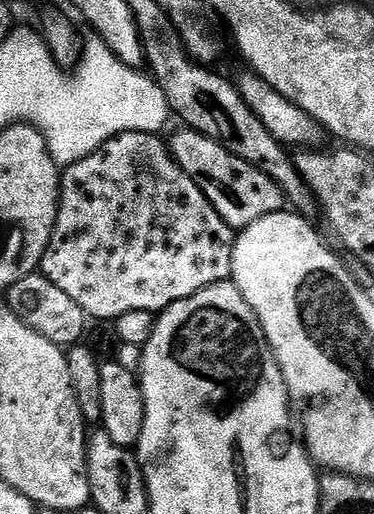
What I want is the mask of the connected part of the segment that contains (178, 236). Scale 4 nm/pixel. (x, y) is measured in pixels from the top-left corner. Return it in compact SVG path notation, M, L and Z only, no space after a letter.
M119 133L113 139L109 139L95 153L90 153L85 159L77 163L66 166L62 170L59 178L59 210L57 211L57 223L53 227L53 235L49 247L43 256L41 272L44 277L50 279L77 307L81 307L88 318L99 321L114 322L116 317L125 315L125 311L149 311L158 314L167 309L173 303L181 299L189 299L197 291L201 291L210 285L217 285L220 281L230 278L231 268L233 267L233 247L237 236L236 230L231 229L217 215L213 203L185 175L185 171L175 162L166 140L162 141L162 136L153 133Z

